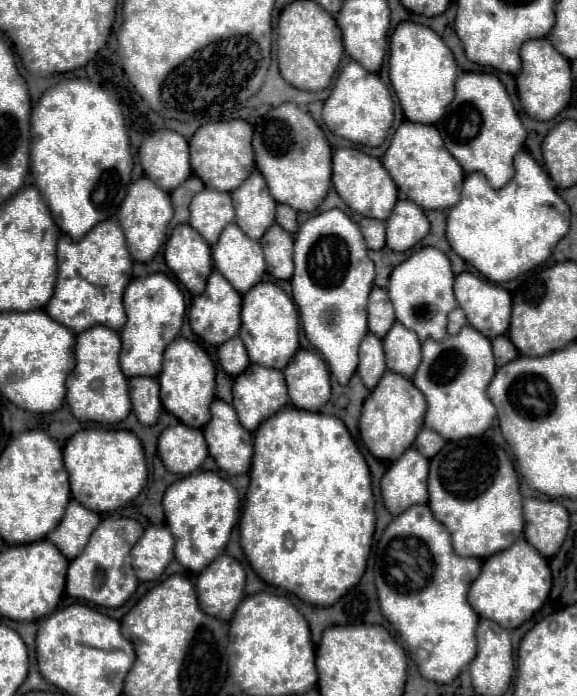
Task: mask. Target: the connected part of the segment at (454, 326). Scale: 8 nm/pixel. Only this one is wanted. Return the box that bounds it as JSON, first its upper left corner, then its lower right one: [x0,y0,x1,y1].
[447,307,467,335]

